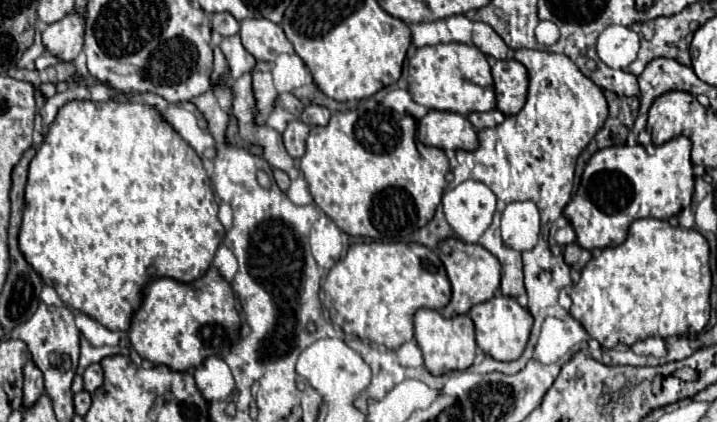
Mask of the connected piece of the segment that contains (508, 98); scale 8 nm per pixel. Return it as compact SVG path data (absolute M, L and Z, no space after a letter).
M495 61L493 69L497 109L503 115L515 115L521 111L527 99L527 69L515 61Z

